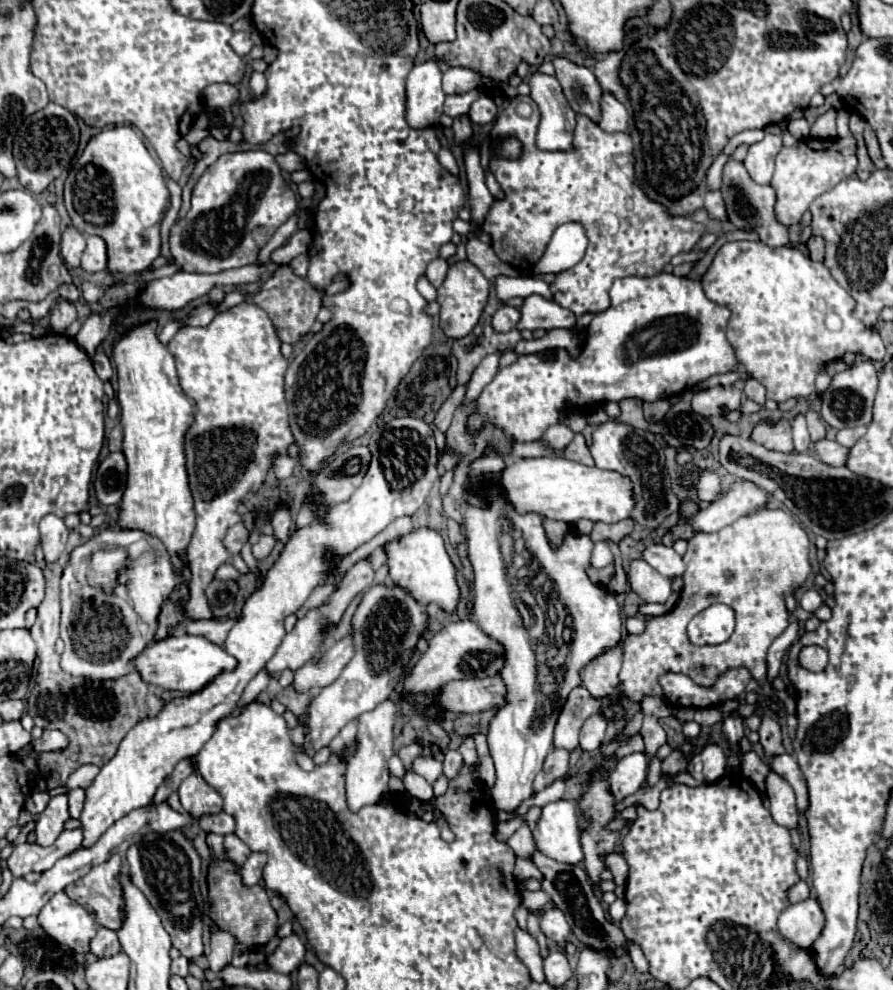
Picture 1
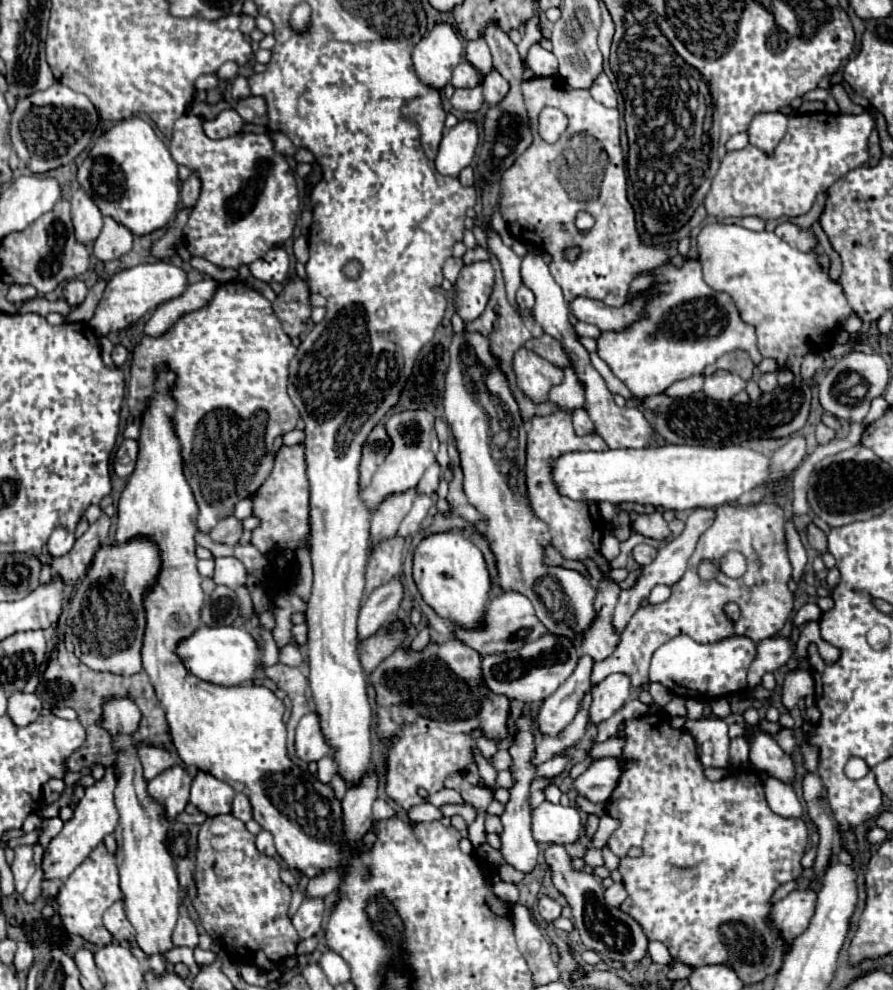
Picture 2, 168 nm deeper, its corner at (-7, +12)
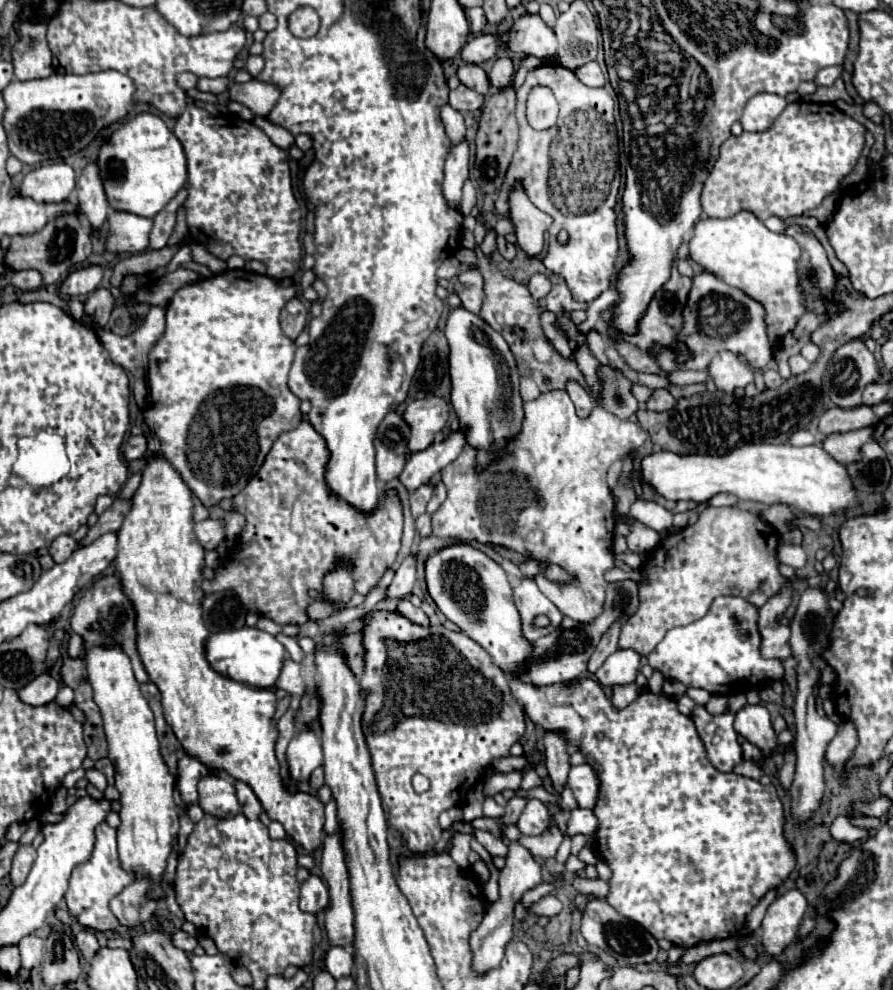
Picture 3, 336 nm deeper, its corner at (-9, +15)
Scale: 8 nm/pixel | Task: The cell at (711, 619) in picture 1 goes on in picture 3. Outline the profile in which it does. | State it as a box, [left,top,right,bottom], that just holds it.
[649,596,783,694]

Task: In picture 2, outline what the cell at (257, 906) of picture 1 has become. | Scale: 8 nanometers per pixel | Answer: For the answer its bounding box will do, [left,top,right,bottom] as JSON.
[193,815,299,973]

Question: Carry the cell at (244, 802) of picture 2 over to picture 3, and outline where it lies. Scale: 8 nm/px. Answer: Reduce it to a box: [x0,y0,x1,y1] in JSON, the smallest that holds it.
[235,782,263,820]

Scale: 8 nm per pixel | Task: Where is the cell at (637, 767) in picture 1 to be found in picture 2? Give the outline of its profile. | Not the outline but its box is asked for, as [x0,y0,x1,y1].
[573,757,621,803]

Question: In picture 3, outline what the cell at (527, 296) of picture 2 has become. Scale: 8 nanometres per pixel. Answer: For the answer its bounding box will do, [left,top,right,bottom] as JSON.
[527,274,551,298]

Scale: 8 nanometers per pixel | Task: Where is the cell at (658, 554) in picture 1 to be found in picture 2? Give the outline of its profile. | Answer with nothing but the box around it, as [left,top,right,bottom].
[633,511,669,539]

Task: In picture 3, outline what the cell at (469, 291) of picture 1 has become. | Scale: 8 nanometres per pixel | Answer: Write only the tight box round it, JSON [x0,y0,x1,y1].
[455,268,483,314]

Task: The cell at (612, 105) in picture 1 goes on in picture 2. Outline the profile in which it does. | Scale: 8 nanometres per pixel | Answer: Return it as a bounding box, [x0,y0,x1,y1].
[589,73,617,107]

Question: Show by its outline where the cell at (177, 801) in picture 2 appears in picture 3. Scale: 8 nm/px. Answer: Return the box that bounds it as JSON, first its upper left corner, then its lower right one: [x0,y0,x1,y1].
[175,756,215,806]

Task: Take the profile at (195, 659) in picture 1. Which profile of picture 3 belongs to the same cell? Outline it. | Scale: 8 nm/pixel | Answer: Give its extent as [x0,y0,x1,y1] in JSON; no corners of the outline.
[205,626,287,688]

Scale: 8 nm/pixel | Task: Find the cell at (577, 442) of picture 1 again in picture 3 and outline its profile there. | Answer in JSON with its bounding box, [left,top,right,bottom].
[567,382,593,418]

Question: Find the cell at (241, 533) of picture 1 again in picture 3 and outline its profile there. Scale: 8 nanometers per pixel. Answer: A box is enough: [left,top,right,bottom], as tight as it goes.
[195,518,225,550]

